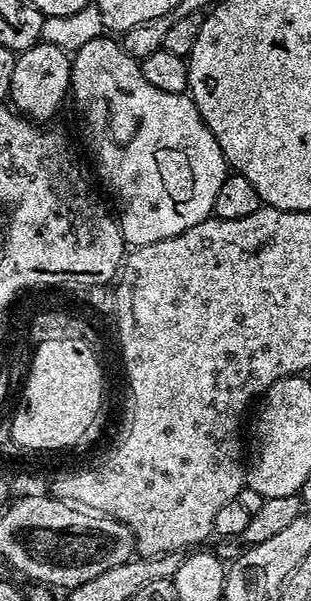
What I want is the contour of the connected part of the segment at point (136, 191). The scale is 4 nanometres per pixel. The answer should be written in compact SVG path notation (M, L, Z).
M99 37L88 41L82 48L73 52L70 65L70 91L72 92L72 99L78 102L78 107L82 110L83 117L86 118L86 131L90 134L90 147L94 150L94 163L98 166L98 175L102 178L103 185L114 194L114 199L118 202L116 218L122 227L122 238L126 240L127 244L134 247L143 247L161 239L176 237L180 233L192 229L196 224L203 223L205 219L211 218L216 193L220 189L220 185L224 185L228 174L228 164L222 155L216 137L210 132L205 121L202 120L202 115L189 94L164 93L164 89L156 89L156 85L148 85L148 81L144 81L142 76L139 60L132 58L122 48L121 42L114 37Z

